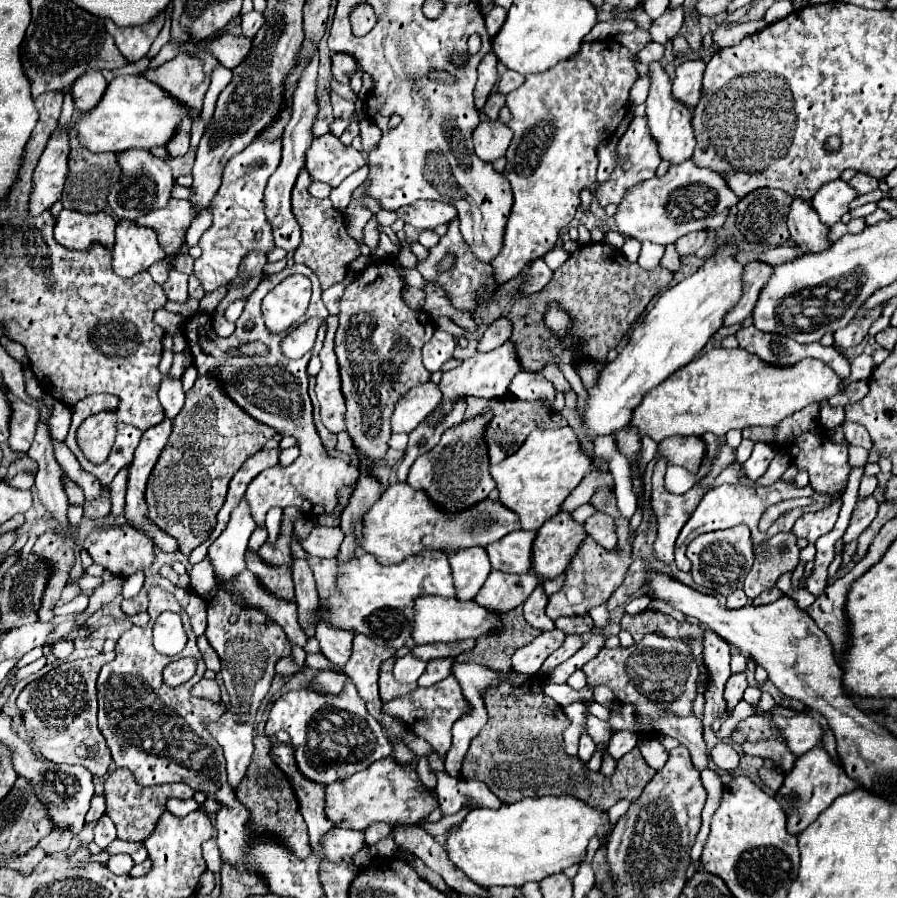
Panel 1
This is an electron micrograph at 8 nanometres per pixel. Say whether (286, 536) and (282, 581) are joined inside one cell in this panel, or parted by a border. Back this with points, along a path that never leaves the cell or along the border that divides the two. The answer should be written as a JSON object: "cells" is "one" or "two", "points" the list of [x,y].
{"cells":"two","points":[[258,552],[258,554],[261,556],[261,559],[263,561],[266,561],[267,563],[270,563],[271,565],[291,565]]}

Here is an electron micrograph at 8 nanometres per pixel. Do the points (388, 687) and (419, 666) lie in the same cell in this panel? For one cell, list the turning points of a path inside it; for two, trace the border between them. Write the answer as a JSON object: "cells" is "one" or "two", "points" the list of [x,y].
{"cells":"two","points":[[396,661],[394,662],[393,669],[395,679],[398,682],[401,682],[402,684],[413,684],[417,682]]}

